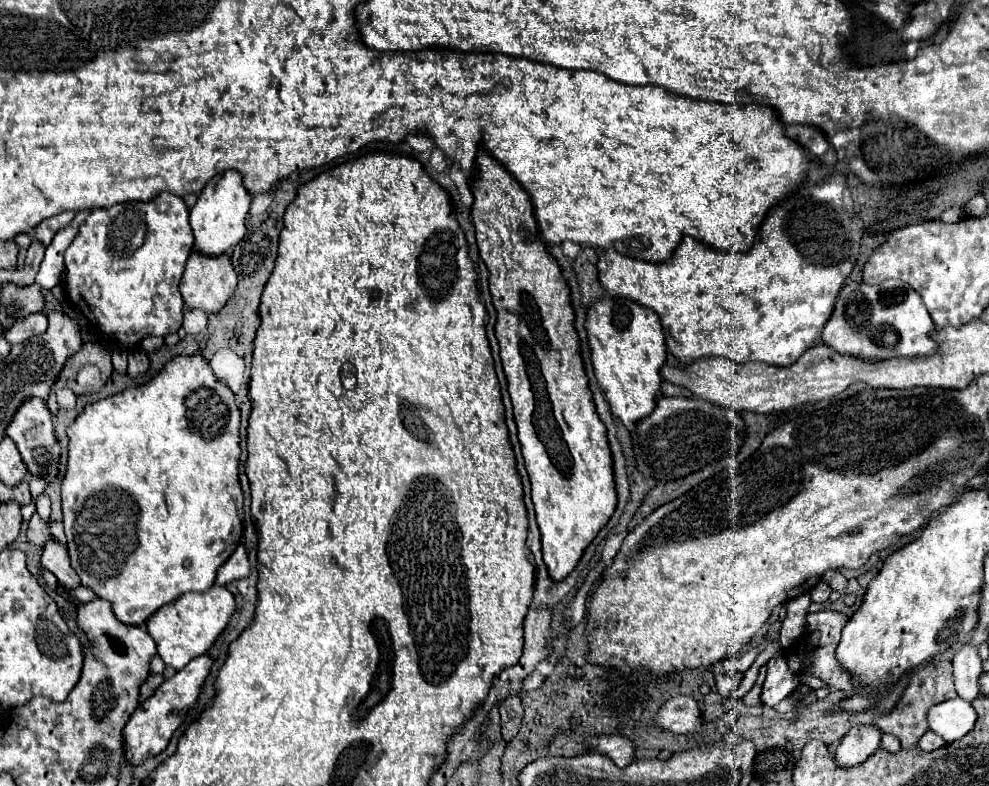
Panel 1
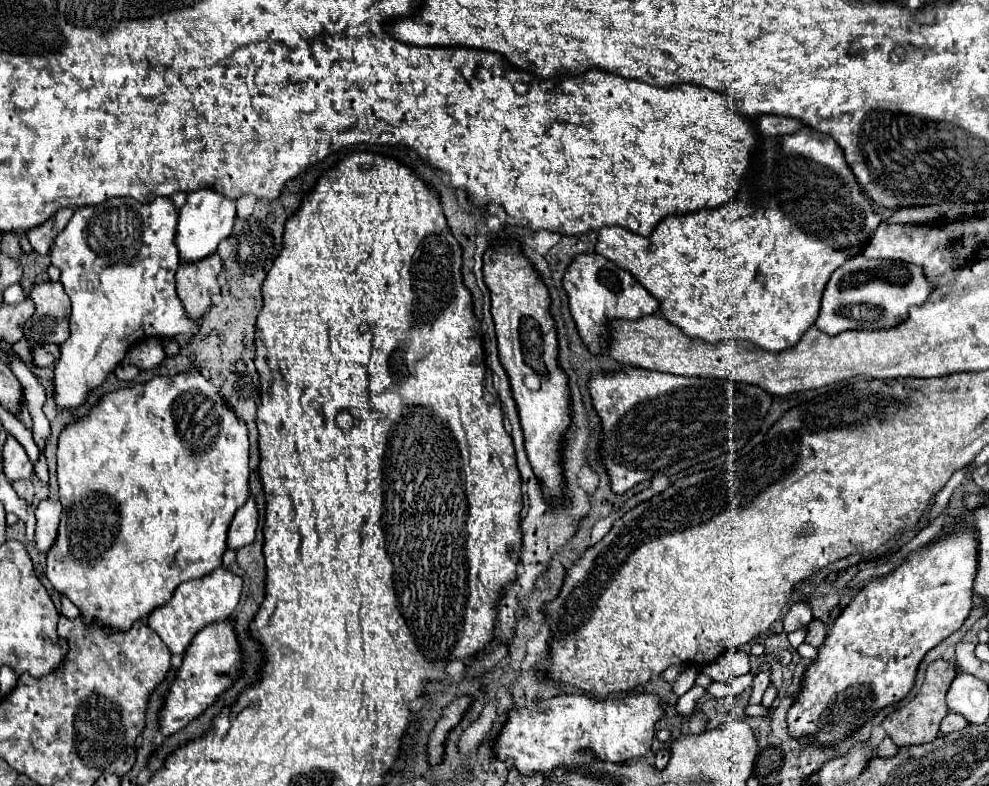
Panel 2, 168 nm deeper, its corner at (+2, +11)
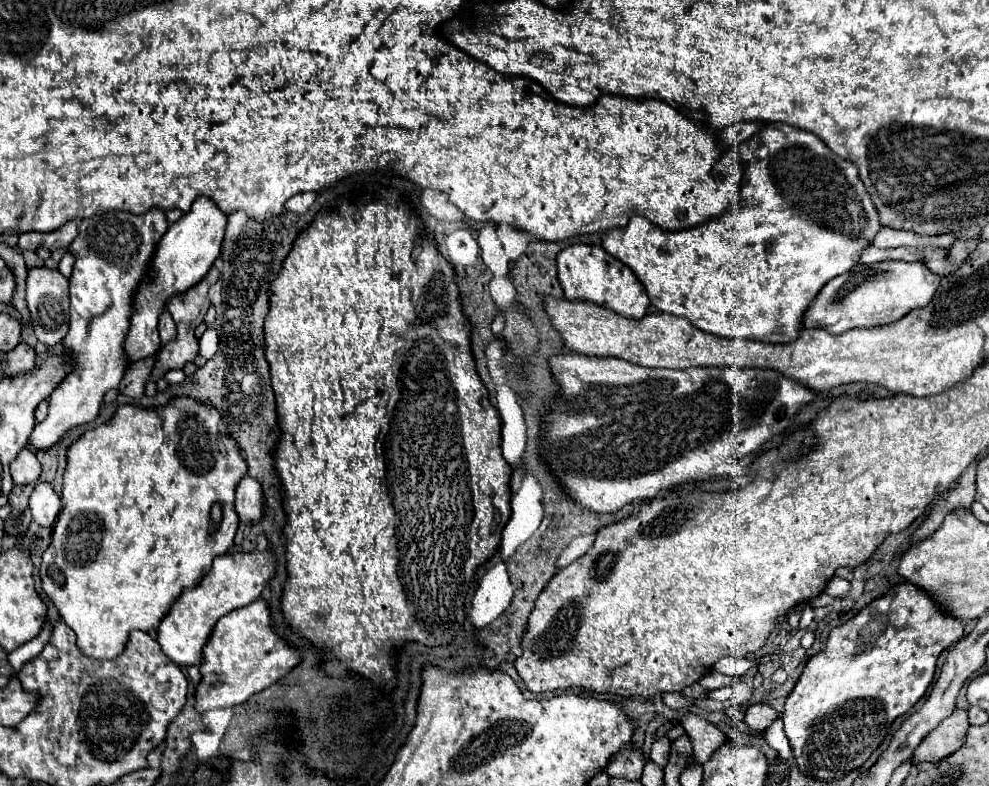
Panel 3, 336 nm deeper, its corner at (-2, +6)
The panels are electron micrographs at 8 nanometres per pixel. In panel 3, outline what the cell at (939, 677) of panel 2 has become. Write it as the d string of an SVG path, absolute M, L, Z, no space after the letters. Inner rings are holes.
M955 710L955 714L951 714L951 718L945 718L931 734L927 734L927 738L919 744L919 750L915 750L913 762L937 764L943 758L951 756L965 744L967 728L969 728L967 712L963 710L963 714L961 714L959 710Z

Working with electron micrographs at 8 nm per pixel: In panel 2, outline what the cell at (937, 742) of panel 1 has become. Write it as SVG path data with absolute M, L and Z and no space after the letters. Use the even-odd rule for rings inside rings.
M949 713L949 715L943 717L943 721L941 721L941 725L939 725L939 733L941 733L941 735L947 735L947 733L951 733L951 731L963 729L965 725L967 725L967 721L965 721L963 717L959 717L959 715L955 715L955 713Z

